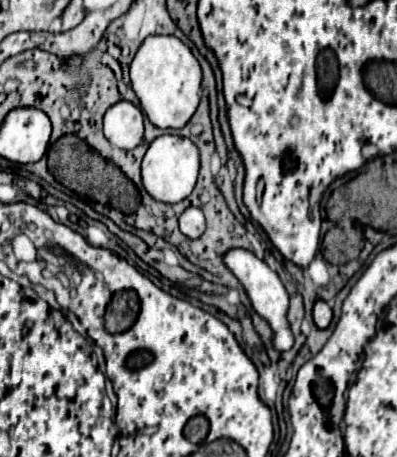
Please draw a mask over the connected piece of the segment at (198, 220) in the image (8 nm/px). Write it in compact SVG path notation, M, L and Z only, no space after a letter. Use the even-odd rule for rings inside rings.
M190 206L190 208L186 208L184 212L182 212L182 216L180 216L180 232L184 234L184 236L188 236L188 238L200 238L202 234L204 234L204 214L202 214L202 210L200 208L194 208L194 206Z

